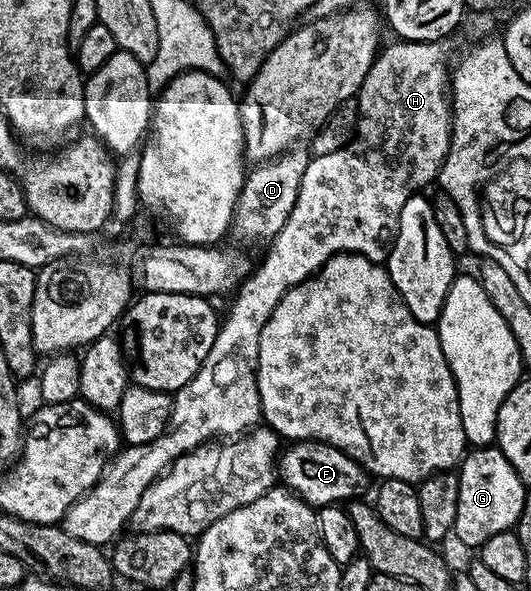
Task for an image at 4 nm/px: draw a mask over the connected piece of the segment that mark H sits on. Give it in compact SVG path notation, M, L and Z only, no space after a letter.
M394 42L391 48L383 47L374 57L374 65L366 71L366 77L362 83L362 89L357 94L358 101L358 133L354 135L354 141L348 146L344 146L344 150L336 150L336 154L324 154L323 156L314 156L310 161L308 170L304 170L304 178L300 182L300 194L296 198L296 206L292 206L292 214L288 214L288 222L284 222L284 230L280 230L280 234L276 234L274 239L269 241L268 247L265 249L266 257L262 260L262 265L255 267L241 284L238 285L233 293L234 301L230 304L230 313L224 316L221 321L218 333L216 334L216 342L212 342L212 350L208 350L208 358L204 358L204 362L200 366L200 370L192 378L192 382L188 382L178 392L173 393L172 399L174 405L170 411L170 421L166 427L166 432L160 434L160 438L156 438L147 444L131 444L123 447L107 464L102 471L102 478L98 483L94 484L84 495L76 501L64 514L64 518L60 521L60 527L68 534L72 534L72 538L80 538L80 542L88 542L99 546L106 546L111 543L129 525L132 514L136 510L136 506L140 503L140 494L144 494L144 490L148 490L148 486L152 486L152 482L157 480L174 461L179 460L186 453L194 451L196 448L209 445L209 440L214 440L217 436L226 436L222 438L234 438L239 434L245 433L247 430L253 429L255 425L262 420L262 407L260 406L260 390L256 382L256 362L258 361L258 347L260 346L260 330L264 326L264 322L268 322L268 318L272 314L272 310L276 310L276 306L280 302L280 298L288 290L292 290L292 286L296 286L300 282L304 282L308 275L306 264L314 264L320 266L324 262L328 262L328 258L332 258L341 252L355 252L369 260L385 262L390 257L390 248L394 245L394 239L398 233L398 223L400 222L400 210L404 210L404 202L408 202L408 198L415 194L421 193L425 184L433 185L438 178L438 171L442 168L442 164L446 160L446 155L450 149L450 78L451 69L446 68L446 47L442 42L431 42L429 44L416 44L413 42Z

